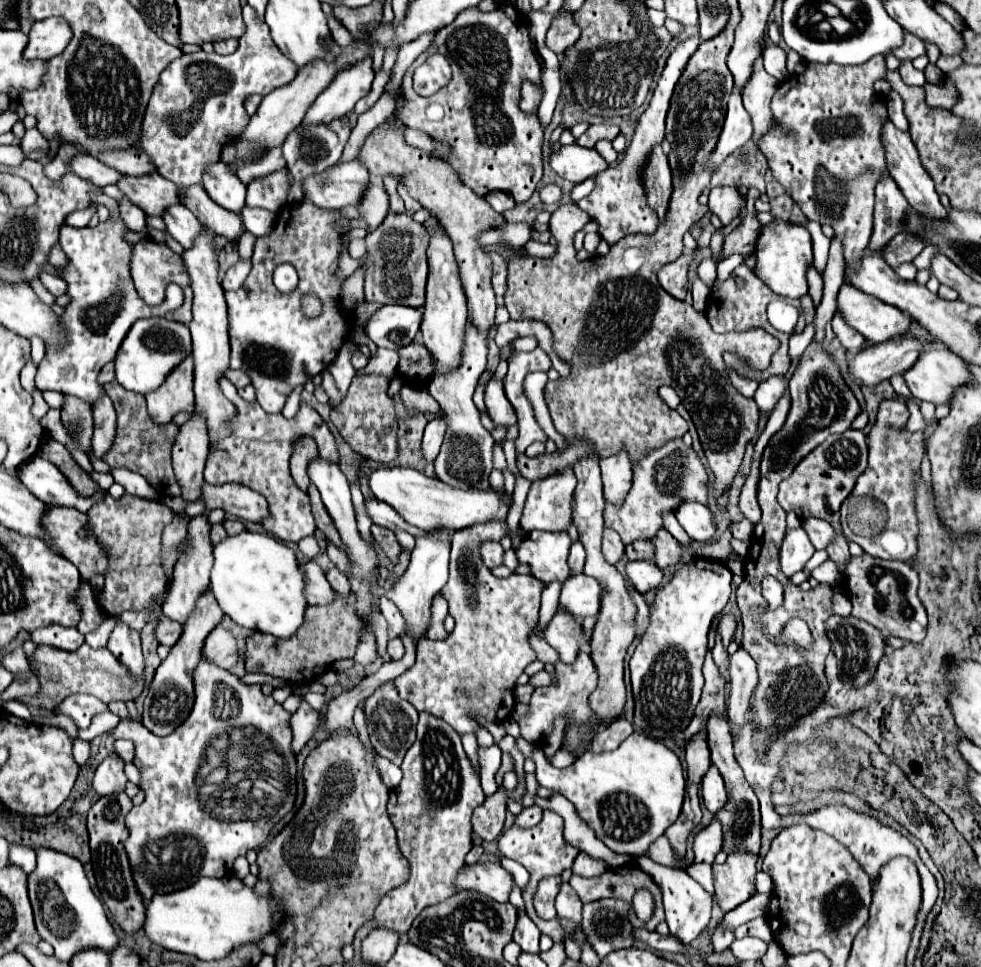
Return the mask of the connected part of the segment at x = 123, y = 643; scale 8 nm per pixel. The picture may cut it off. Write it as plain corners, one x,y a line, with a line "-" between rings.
118,615
112,617
116,621
114,631
110,633
108,639
108,649
112,655
116,655
134,677
144,677
144,659
142,659
142,649
140,649
140,633
130,629
120,621

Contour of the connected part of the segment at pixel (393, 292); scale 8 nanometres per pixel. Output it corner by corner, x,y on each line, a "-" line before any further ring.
388,215
384,223
366,235
366,301
382,305
424,305
424,287
428,275
426,263
426,229
410,215

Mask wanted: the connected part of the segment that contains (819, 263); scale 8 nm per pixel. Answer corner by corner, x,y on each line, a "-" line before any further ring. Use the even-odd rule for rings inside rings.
808,221
806,223
806,229
810,231
812,235
812,241
814,241
814,267
820,275
824,275
824,269
826,269
826,261
828,261
828,249
830,249
830,239
824,237
822,229
820,229
820,223
816,221

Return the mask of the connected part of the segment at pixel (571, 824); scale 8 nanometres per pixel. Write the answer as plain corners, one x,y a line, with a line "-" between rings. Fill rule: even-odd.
554,793
552,799
540,799
540,797
536,797
536,805
540,805
542,809
552,809
552,811
562,815
564,820
564,839
572,847
576,847
578,851
590,853
592,857
598,857
598,859
606,861
610,867
624,867
624,865
632,862
633,857
630,857
630,855
618,855
614,851
610,851
594,835
594,831
584,821
580,821
580,817
574,811
574,805
566,797
562,797
560,793

